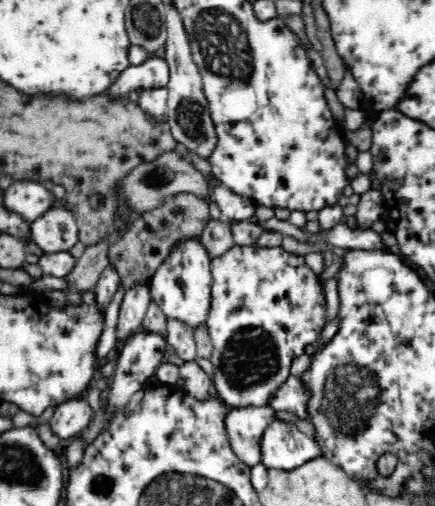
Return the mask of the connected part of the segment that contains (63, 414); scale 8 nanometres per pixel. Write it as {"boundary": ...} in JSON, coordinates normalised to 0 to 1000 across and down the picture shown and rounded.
{"boundary":[[[193,785],[138,796],[113,830],[117,852],[136,868],[182,862],[209,832],[214,810]]]}

